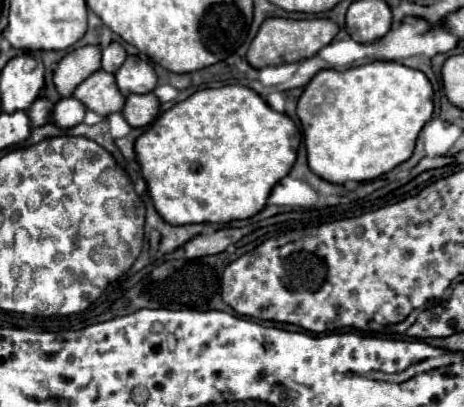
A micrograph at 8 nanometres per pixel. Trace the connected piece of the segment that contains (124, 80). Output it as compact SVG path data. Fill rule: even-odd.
M128 56L126 62L118 68L116 84L124 96L128 94L146 94L156 88L156 72L150 62L140 60L138 56Z

